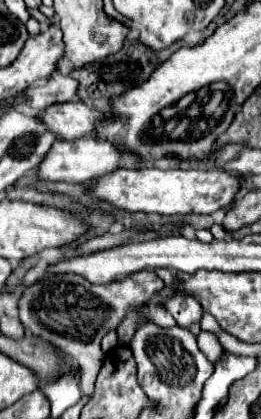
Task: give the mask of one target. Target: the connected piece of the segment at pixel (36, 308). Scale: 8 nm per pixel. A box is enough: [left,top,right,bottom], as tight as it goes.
[18,272,164,396]

